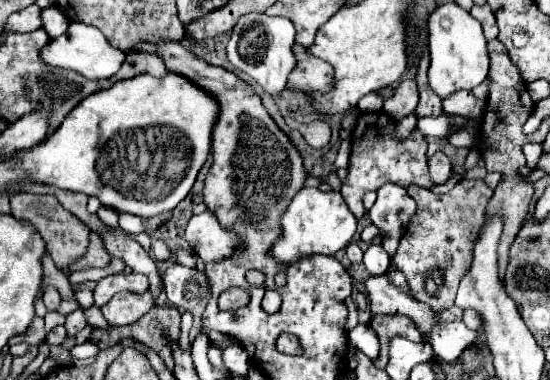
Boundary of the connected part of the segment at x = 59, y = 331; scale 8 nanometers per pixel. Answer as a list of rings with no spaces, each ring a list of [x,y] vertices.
[[[64,325],[55,326],[46,336],[47,344],[61,344],[67,336]]]

